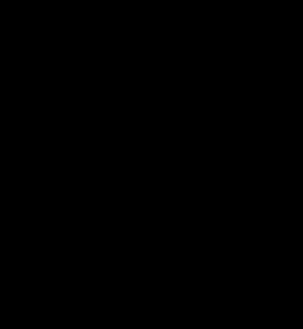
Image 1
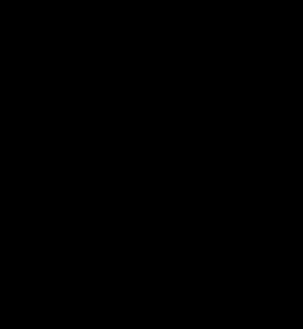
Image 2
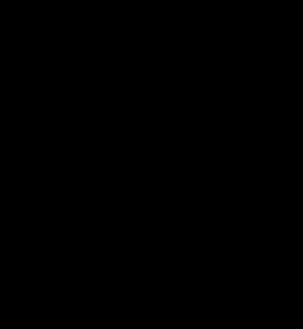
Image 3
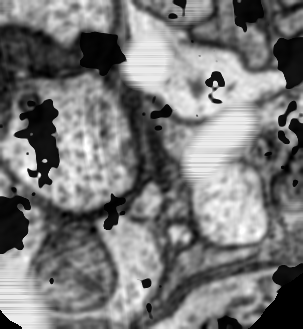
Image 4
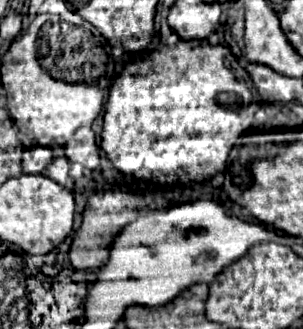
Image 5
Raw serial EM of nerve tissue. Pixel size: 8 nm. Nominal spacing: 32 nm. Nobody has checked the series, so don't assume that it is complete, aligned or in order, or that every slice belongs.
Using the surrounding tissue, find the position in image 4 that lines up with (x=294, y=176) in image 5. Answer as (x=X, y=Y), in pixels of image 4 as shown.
(x=51, y=8)

